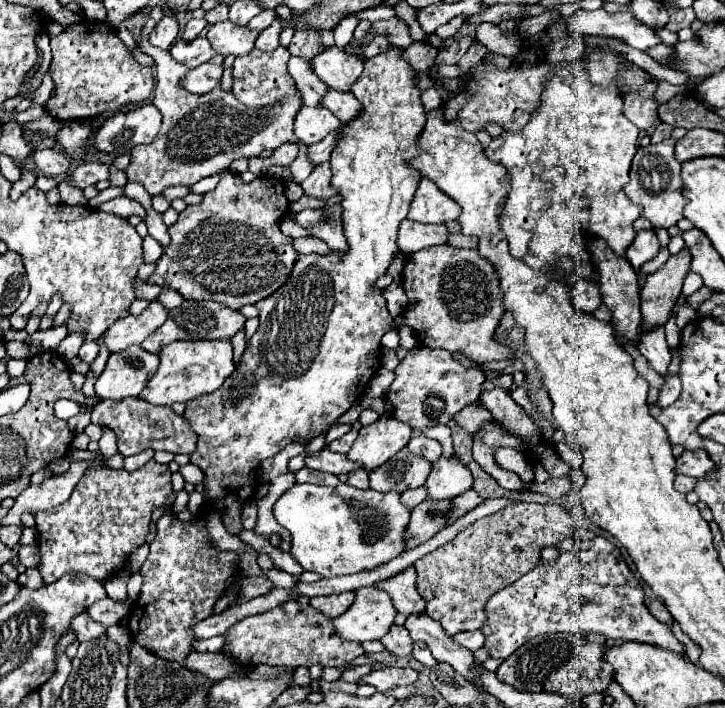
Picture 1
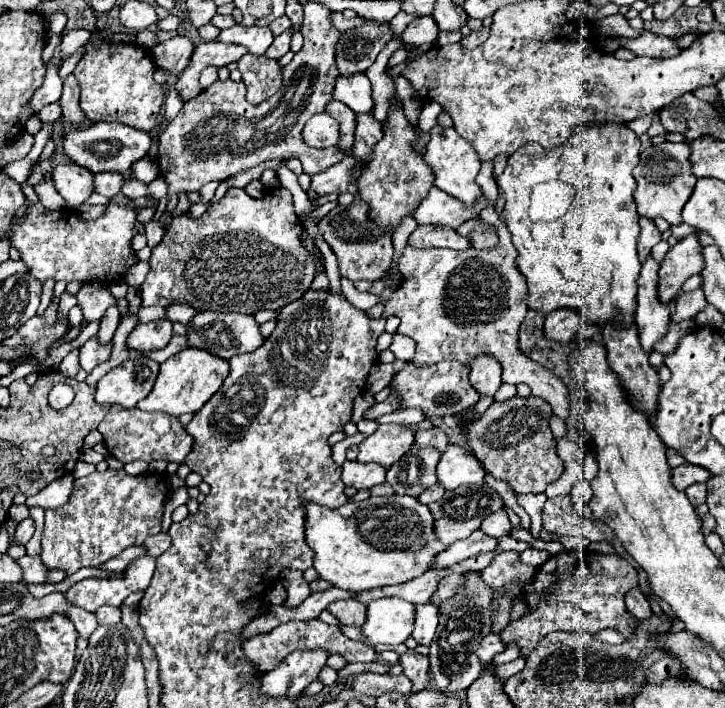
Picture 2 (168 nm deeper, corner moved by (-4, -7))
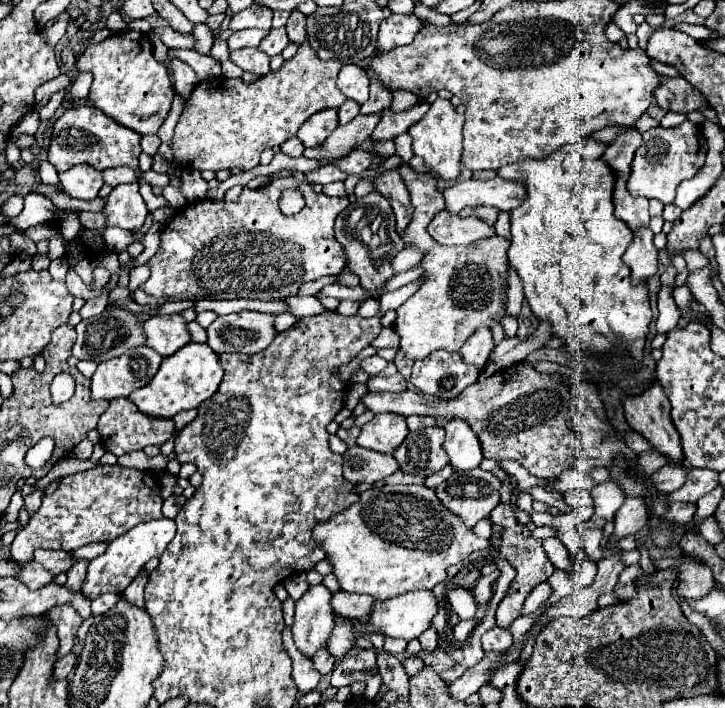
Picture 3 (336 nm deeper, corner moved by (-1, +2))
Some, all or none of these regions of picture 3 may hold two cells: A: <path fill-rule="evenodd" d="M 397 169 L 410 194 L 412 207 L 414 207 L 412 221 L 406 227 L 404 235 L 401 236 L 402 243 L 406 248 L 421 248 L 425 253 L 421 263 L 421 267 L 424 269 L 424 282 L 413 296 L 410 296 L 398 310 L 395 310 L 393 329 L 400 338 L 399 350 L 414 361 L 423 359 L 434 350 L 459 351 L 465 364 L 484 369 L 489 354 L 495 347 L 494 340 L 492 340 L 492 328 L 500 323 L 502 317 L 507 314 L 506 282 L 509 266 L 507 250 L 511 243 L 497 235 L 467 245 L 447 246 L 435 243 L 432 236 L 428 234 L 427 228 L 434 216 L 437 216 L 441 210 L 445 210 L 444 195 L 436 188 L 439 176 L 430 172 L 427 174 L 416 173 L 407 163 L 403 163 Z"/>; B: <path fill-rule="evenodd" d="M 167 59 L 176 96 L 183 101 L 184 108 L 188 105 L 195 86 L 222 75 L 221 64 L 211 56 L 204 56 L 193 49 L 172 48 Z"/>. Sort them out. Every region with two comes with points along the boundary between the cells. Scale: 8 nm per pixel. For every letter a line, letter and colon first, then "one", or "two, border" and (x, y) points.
A: two, border (491, 329), (482, 324), (463, 342), (459, 350)
B: two, border (169, 56), (185, 63), (195, 74), (199, 82)

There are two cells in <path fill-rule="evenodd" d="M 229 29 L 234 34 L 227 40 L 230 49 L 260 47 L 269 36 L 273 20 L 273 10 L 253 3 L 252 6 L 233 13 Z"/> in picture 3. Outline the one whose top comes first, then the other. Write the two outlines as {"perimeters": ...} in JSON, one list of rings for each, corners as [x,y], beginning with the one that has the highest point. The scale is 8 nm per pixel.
{"perimeters":[[[[253,3],[252,6],[233,13],[229,29],[237,32],[250,28],[271,30],[273,10],[266,6]]],[[[250,28],[234,32],[227,40],[230,49],[239,50],[247,47],[260,47],[266,36],[269,36],[269,30]]]]}

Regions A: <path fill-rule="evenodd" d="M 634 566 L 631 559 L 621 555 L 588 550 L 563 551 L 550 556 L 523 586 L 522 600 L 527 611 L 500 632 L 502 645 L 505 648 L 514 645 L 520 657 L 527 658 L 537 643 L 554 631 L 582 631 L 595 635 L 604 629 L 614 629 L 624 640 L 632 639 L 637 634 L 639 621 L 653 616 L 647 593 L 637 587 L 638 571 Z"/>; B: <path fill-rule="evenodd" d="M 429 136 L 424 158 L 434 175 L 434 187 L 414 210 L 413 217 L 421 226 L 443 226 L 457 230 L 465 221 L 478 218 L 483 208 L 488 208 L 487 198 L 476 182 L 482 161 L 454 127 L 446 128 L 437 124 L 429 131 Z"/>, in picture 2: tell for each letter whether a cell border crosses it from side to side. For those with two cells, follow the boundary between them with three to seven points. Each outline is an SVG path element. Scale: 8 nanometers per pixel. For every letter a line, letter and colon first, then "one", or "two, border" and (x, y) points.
A: two, border (636, 586), (624, 595), (624, 602), (626, 608), (640, 620)
B: two, border (434, 186), (438, 186), (469, 207), (475, 205), (482, 196)

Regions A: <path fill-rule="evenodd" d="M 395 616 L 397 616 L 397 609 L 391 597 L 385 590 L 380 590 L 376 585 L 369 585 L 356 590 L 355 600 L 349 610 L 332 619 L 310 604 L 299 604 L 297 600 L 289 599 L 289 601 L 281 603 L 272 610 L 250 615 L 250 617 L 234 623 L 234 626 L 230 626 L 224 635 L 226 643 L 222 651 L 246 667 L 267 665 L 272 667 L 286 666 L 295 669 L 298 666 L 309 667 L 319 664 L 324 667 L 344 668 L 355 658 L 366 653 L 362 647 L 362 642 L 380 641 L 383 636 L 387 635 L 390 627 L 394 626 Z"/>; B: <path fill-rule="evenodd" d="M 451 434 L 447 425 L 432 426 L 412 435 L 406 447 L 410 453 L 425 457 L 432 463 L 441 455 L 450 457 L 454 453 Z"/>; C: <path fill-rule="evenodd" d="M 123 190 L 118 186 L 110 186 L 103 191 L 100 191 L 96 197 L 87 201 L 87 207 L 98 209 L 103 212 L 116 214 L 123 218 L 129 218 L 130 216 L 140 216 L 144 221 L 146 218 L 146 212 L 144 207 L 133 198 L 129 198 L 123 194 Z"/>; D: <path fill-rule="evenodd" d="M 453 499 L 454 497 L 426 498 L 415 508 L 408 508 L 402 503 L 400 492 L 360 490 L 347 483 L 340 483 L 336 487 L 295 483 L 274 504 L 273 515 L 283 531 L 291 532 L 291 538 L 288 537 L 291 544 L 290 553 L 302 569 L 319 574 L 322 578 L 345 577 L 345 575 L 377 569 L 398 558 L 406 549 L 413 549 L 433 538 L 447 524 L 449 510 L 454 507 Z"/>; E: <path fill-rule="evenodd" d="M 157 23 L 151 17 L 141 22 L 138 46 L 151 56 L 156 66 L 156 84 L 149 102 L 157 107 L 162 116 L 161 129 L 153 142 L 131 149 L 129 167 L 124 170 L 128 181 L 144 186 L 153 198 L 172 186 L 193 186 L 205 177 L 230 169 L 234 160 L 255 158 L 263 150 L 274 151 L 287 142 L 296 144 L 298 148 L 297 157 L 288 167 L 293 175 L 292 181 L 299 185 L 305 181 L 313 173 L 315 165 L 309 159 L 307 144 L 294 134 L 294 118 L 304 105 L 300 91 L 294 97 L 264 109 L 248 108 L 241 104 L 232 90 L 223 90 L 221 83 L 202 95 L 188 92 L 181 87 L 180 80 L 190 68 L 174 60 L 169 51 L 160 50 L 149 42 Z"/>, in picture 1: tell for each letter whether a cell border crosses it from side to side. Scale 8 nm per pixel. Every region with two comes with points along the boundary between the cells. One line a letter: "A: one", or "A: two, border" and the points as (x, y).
A: two, border (332, 619), (333, 628), (341, 637), (361, 643)
B: two, border (421, 431), (428, 437), (434, 438), (440, 444), (442, 454)
C: two, border (123, 195), (103, 201), (98, 208)
D: two, border (412, 508), (404, 531), (406, 548)
E: one

